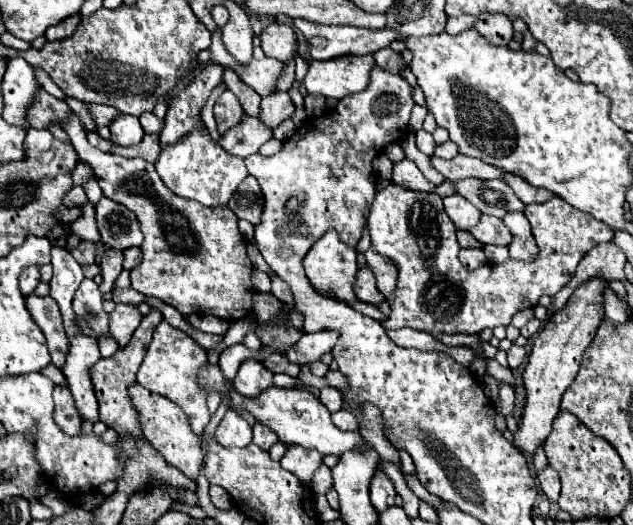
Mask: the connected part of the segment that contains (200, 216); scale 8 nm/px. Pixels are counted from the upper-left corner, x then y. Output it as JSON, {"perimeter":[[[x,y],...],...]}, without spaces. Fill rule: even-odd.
{"perimeter":[[[71,114],[63,130],[69,134],[79,158],[89,162],[103,196],[123,204],[135,212],[143,232],[143,260],[131,270],[131,286],[177,308],[183,316],[199,312],[221,320],[239,320],[251,314],[253,265],[247,258],[245,240],[237,230],[237,216],[229,206],[207,208],[193,200],[183,200],[163,186],[155,166],[141,158],[127,160],[123,156],[95,150],[87,142],[87,134],[77,114]]]}

